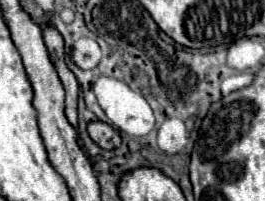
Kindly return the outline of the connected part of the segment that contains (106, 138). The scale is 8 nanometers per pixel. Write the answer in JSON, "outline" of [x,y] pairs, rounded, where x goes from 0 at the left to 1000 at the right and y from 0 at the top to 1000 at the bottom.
{"outline":[[[351,597],[351,607],[336,607],[328,657],[336,657],[343,697],[351,697],[358,716],[374,716],[381,736],[396,736],[396,746],[442,736],[442,726],[457,716],[457,677],[449,677],[449,657],[442,657],[426,627],[411,627],[411,617],[381,607],[381,597]]]}

